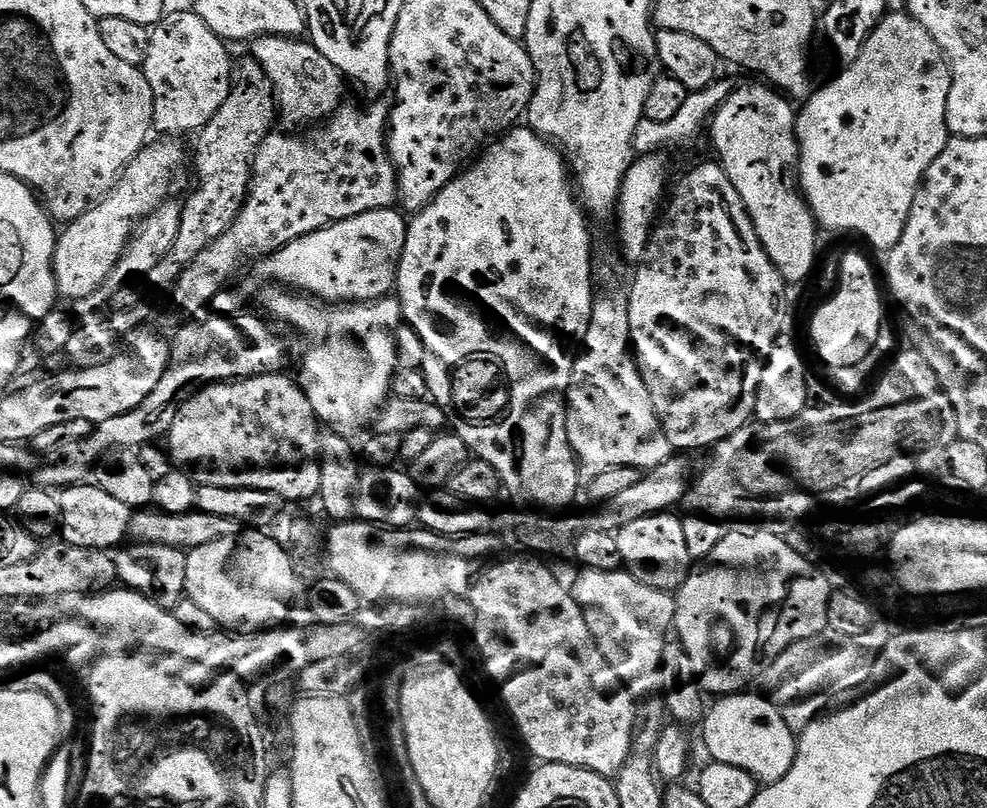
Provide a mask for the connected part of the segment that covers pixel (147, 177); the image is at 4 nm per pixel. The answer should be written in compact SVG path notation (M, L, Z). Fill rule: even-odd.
M164 138L161 144L149 143L125 168L120 180L116 183L110 195L104 197L99 204L95 204L86 214L82 214L76 220L67 221L63 225L56 241L52 269L56 275L56 290L61 297L69 302L75 302L86 298L90 294L101 291L105 287L104 279L111 277L113 268L120 260L128 241L132 239L132 233L136 231L136 225L144 217L150 215L158 205L169 199L171 192L180 188L184 180L184 148L172 138Z

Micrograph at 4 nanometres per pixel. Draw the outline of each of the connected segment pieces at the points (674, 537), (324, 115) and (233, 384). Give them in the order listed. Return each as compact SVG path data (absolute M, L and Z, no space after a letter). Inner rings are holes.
M671 511L659 512L657 516L638 518L638 522L630 522L615 533L618 550L624 559L623 567L638 582L650 586L659 592L675 593L684 585L694 561L690 558L690 550L686 550L686 537L682 531L682 519Z
M257 36L251 41L251 59L257 60L270 78L278 97L278 108L293 124L293 129L304 130L307 124L319 125L327 121L341 107L340 72L315 46L304 38L286 36ZM320 120L320 121L319 121Z
M273 374L271 376L252 376L249 380L233 380L227 384L211 384L196 396L191 396L185 404L180 405L174 418L174 426L170 426L166 437L166 451L175 467L188 475L197 486L222 486L223 488L249 488L250 490L266 490L278 494L286 502L292 500L315 501L320 494L322 470L320 469L320 438L322 425L316 419L314 406L306 398L303 388L288 374Z

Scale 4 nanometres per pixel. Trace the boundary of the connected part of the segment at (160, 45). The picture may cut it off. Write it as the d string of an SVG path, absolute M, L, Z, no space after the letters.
M194 10L169 11L151 29L150 54L142 71L154 94L152 123L157 133L179 137L179 132L199 133L228 101L234 87L234 64L228 57L229 45L198 18Z

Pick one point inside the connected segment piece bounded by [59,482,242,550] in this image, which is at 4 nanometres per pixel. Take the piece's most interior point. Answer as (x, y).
(90, 518)

